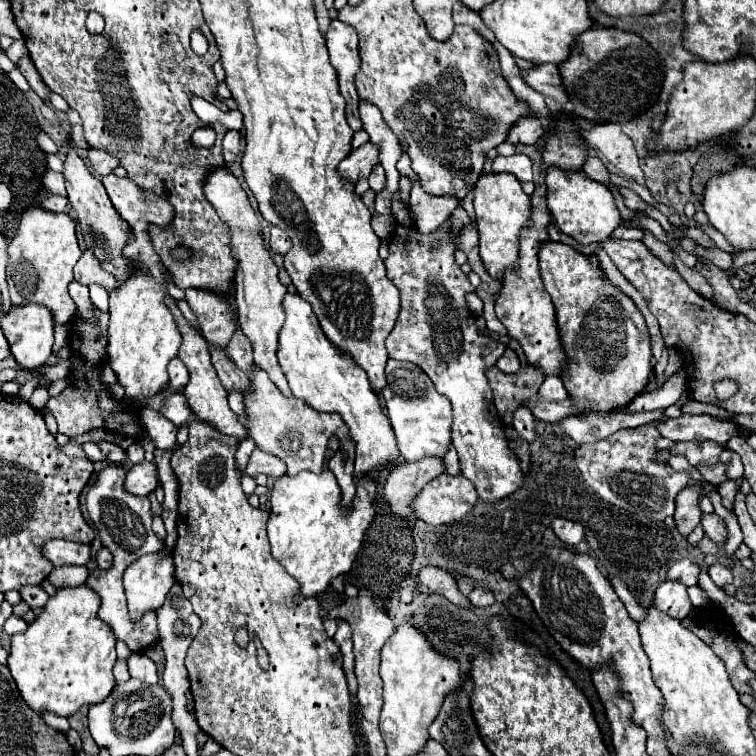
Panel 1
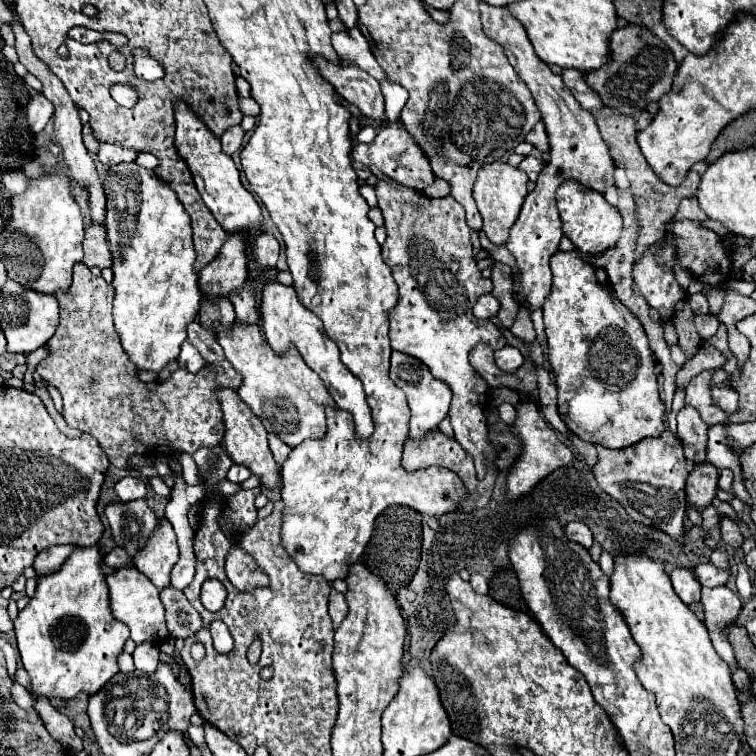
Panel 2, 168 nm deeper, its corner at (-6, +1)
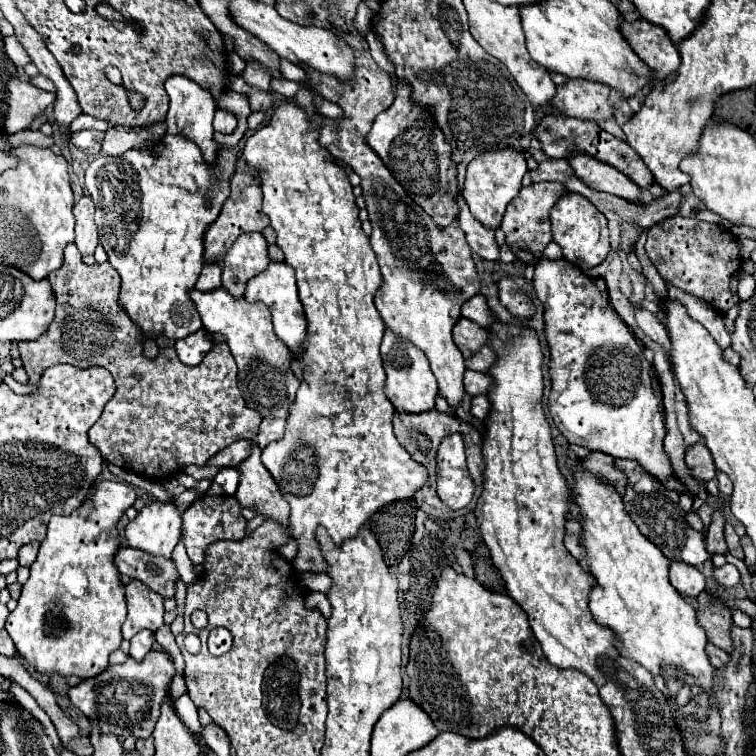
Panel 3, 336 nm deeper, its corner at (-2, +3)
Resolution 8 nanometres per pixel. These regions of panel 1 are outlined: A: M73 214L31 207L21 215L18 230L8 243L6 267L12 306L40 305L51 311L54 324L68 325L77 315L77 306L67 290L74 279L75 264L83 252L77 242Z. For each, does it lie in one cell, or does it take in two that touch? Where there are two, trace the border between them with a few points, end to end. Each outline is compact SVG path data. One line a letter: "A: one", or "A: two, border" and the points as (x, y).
A: one

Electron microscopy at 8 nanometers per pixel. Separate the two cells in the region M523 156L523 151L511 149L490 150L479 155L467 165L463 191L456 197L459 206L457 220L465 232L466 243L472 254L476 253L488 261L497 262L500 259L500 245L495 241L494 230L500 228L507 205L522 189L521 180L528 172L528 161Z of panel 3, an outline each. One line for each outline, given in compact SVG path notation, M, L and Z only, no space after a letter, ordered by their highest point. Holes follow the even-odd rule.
M490 150L488 153L479 155L467 165L463 191L460 194L463 195L471 214L484 227L492 230L500 228L507 205L517 197L522 189L521 180L528 172L528 161L523 156L523 151Z
M458 193L456 203L459 206L458 224L466 235L472 254L476 253L488 261L497 262L500 257L500 245L495 241L494 230L488 229L471 214L462 194Z

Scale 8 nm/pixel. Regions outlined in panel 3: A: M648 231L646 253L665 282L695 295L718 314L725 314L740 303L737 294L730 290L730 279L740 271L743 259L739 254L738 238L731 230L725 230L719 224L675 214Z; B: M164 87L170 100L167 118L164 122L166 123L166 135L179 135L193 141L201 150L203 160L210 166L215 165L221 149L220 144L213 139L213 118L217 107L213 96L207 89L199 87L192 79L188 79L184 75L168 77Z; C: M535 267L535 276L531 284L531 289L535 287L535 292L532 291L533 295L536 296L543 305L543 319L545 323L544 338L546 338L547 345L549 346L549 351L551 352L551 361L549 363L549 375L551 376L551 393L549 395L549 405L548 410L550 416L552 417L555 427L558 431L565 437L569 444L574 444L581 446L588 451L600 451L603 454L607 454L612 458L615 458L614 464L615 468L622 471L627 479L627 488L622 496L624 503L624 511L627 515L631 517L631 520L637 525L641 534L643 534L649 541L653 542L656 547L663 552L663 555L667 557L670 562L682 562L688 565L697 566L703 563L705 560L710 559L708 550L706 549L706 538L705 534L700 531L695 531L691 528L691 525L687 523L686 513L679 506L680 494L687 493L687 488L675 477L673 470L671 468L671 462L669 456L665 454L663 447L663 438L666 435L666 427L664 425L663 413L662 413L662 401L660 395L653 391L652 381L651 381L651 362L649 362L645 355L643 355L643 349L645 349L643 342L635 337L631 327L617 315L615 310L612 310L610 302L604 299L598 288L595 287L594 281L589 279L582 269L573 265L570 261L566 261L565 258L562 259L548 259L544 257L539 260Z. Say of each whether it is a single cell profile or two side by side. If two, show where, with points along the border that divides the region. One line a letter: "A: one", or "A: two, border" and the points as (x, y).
A: one
B: one
C: two, border (615, 459), (636, 460), (666, 487), (673, 488), (680, 493)

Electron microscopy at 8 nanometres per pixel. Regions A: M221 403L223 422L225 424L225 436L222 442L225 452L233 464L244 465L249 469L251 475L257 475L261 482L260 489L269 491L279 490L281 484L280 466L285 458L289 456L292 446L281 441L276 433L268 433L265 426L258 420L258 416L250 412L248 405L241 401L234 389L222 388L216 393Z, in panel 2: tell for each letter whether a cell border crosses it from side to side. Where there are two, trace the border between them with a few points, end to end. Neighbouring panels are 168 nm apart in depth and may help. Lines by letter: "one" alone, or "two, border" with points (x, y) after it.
A: two, border (268, 433), (268, 448), (274, 461), (279, 466)

